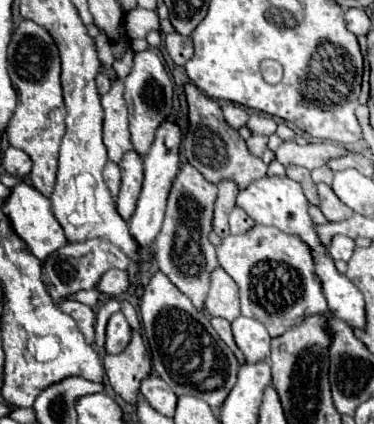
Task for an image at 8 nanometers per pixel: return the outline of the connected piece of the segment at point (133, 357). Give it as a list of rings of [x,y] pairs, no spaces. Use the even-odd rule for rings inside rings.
[[[132,331],[128,347],[120,355],[106,355],[104,369],[112,389],[126,401],[134,403],[140,393],[140,381],[152,369],[152,361],[146,353],[144,339],[138,331]]]

